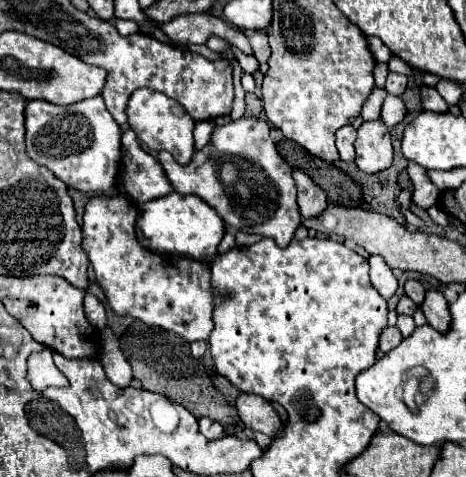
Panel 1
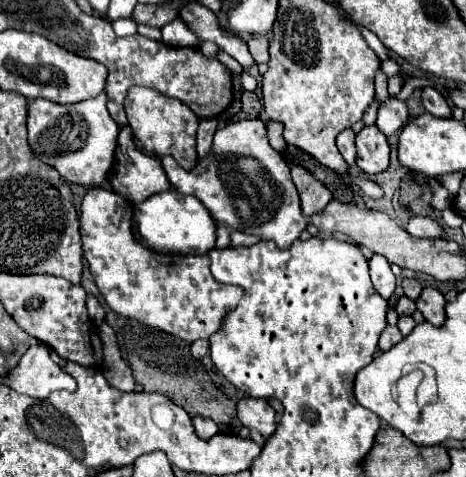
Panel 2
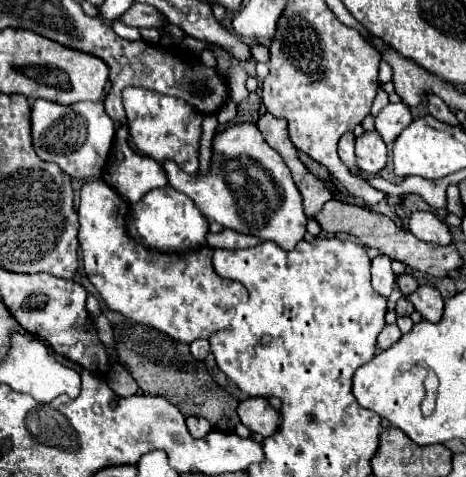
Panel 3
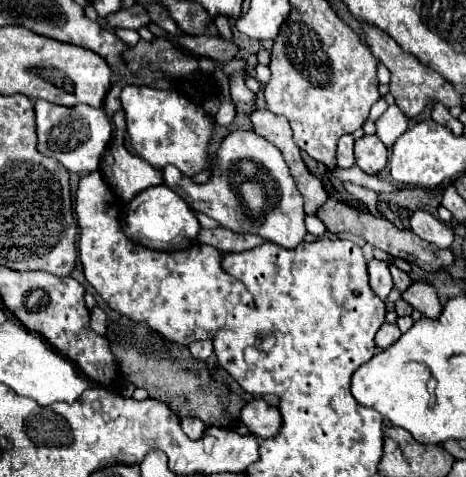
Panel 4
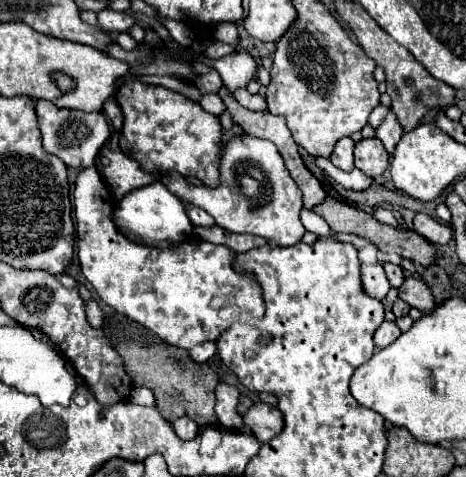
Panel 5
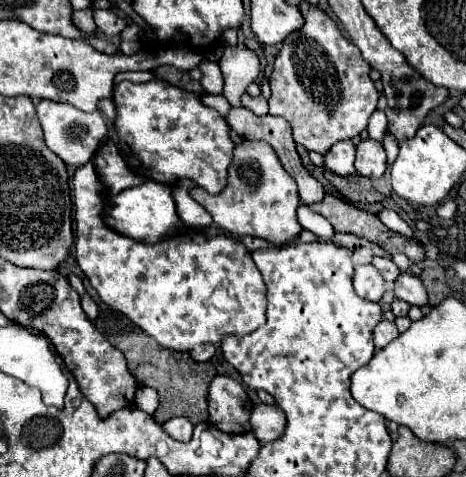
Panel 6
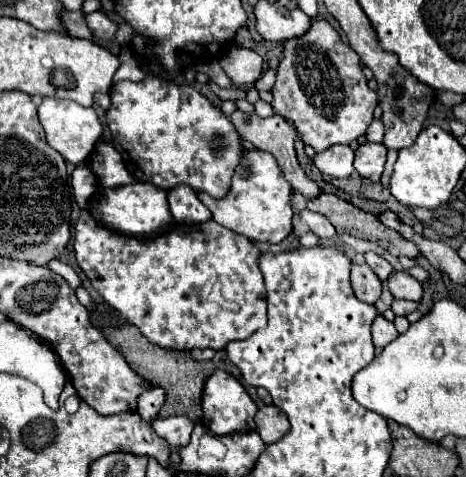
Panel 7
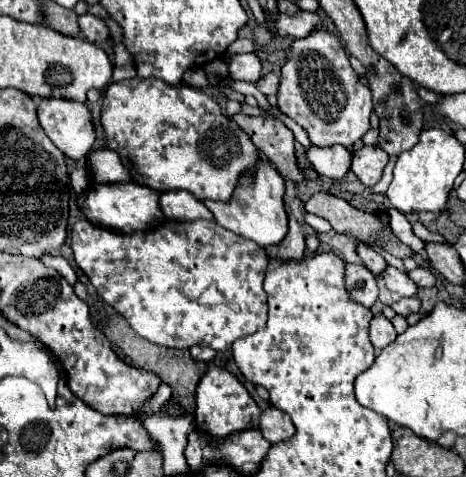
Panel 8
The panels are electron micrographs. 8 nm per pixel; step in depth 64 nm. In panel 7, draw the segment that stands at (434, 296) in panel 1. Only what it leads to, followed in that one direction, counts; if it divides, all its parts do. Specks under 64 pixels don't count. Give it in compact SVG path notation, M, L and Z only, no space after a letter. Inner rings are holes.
M406 270L402 272L392 272L390 278L386 280L390 292L394 298L404 298L404 300L414 300L420 302L422 298L422 286L418 280L414 280Z

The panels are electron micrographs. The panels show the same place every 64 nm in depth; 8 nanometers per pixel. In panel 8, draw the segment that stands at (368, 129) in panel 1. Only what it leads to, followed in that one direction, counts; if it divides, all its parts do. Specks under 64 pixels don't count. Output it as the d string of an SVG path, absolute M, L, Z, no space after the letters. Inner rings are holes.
M364 146L352 158L352 172L364 186L374 186L382 178L382 170L388 164L388 154L378 146Z

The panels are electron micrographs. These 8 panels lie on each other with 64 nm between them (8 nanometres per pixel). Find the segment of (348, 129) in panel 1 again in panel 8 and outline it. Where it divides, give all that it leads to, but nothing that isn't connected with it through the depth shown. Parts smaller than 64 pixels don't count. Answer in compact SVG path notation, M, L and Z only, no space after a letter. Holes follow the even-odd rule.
M310 144L306 148L306 156L312 162L314 170L324 176L324 178L332 178L332 180L340 180L346 176L346 172L350 170L350 152L346 148L340 146L332 146L332 148L320 148L316 144Z

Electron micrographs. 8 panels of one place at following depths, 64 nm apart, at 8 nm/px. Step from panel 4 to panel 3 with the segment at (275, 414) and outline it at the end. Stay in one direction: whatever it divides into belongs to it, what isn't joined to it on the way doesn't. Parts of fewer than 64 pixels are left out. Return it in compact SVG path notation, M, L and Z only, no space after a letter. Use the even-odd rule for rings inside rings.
M248 398L240 402L238 416L250 432L256 432L260 436L272 436L278 430L280 414L268 404L266 398Z

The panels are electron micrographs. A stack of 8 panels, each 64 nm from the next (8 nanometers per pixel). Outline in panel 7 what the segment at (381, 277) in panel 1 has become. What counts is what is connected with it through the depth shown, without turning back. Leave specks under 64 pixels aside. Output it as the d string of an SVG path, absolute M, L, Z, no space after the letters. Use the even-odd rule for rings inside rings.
M352 264L350 282L352 282L352 290L358 300L364 300L366 304L374 304L380 298L382 282L372 272L372 268L368 268L368 264Z

